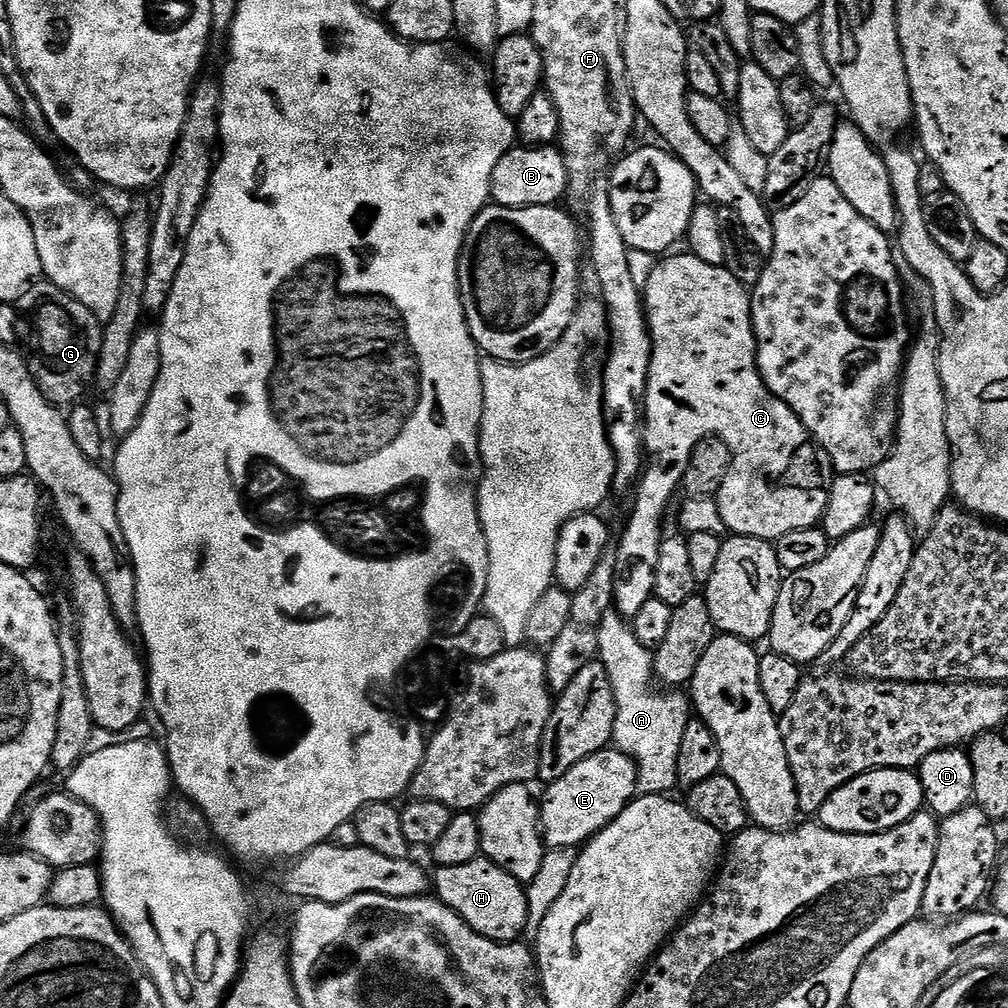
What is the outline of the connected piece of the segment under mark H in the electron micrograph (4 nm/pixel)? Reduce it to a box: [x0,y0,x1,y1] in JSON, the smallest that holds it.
[434,858,528,944]

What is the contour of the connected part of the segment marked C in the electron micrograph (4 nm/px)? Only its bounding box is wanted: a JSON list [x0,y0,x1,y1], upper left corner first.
[614,254,834,618]

